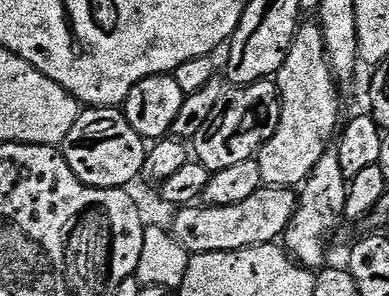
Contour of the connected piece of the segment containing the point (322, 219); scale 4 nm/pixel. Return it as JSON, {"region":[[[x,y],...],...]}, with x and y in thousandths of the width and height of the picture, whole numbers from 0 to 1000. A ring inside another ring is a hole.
{"region":[[[848,500],[833,517],[828,541],[807,554],[797,595],[769,632],[761,726],[751,733],[738,777],[730,780],[725,818],[740,855],[774,899],[787,899],[805,919],[820,916],[835,895],[833,841],[843,831],[843,787],[884,736],[895,625],[897,605],[884,598],[879,554],[869,544],[869,514]]]}

